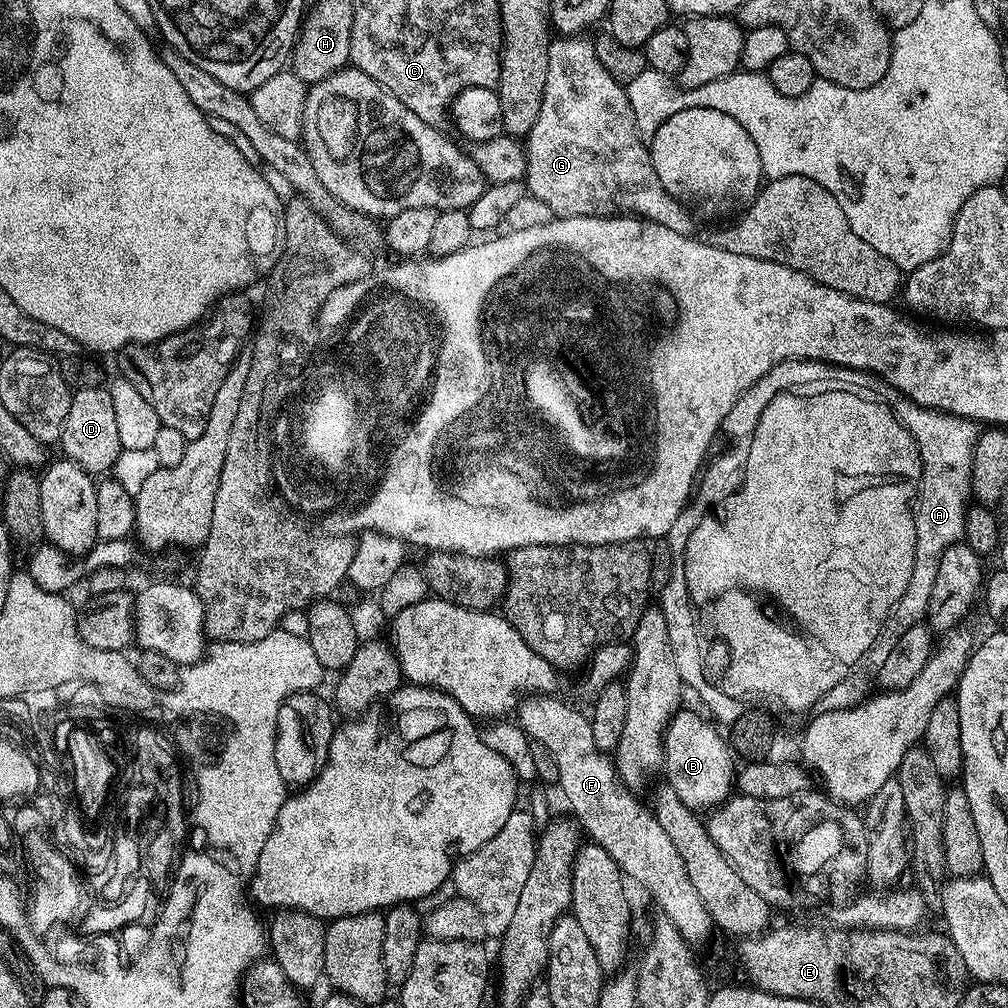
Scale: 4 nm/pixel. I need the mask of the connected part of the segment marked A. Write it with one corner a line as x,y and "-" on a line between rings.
784,360
773,366
765,376
758,378
758,382
754,382
750,390
740,395
738,402
734,402
730,417
731,424
733,423
732,441
713,464
711,461
703,469
702,479
694,492
694,500
700,504
715,505
736,491
737,481
744,471
744,459
750,450
748,435
756,427
758,418
762,418
762,410
766,410
766,406
770,406
770,402
774,402
774,398
781,392
802,390
805,389
802,388
804,386
825,386
830,390
858,392
888,405
900,425
912,435
916,449
920,451
920,480
916,484
916,494
912,501
914,571
910,573
910,583
907,584
902,598
898,598
894,610
890,610
879,638
863,659
865,665
869,664
872,670
878,670
886,662
886,658
890,658
894,642
898,642
898,638
906,634
912,624
919,624
927,617
930,594
934,591
934,578
938,578
938,562
942,562
942,554
946,554
950,546
959,544
964,539
964,495
967,497
972,489
972,455
978,428
973,421
965,420
963,416
950,416
944,412
933,412
930,408
919,408
913,400
907,400
898,390
883,383
871,372
839,368
820,361

